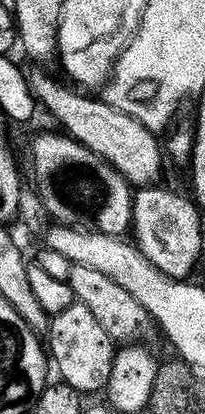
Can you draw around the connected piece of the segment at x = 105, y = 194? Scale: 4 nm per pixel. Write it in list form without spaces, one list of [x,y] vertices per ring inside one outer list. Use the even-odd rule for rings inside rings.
[[[56,131],[41,133],[31,144],[31,156],[35,159],[35,165],[31,168],[35,175],[33,188],[41,198],[48,217],[61,224],[86,226],[110,236],[123,236],[131,226],[132,185],[105,158],[87,149],[71,135]]]

